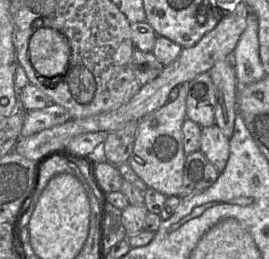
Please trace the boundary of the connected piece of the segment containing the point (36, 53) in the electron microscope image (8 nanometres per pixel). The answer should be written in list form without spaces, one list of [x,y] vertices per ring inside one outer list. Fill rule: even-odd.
[[[40,28],[30,38],[29,58],[43,77],[65,76],[70,56],[68,38],[53,28]]]

